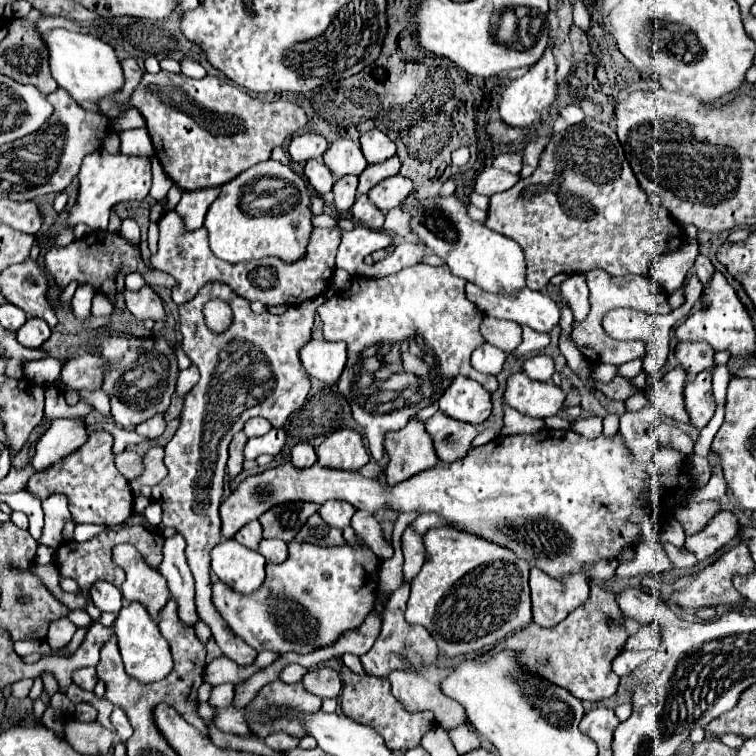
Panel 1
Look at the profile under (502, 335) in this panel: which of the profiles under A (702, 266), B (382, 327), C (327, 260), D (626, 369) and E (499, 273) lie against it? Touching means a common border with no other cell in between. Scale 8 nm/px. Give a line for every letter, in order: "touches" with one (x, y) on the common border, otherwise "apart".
A: apart
B: touches (480, 330)
C: apart
D: apart
E: apart

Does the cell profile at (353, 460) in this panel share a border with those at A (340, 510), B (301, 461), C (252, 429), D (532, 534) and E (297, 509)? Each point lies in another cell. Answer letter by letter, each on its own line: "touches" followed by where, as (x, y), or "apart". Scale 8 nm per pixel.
A: apart
B: touches (316, 455)
C: apart
D: touches (336, 469)
E: apart

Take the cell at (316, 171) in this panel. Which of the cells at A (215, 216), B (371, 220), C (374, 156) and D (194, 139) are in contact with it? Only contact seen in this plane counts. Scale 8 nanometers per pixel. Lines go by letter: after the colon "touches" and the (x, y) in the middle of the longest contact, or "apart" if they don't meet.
A: touches (308, 185)
B: apart
C: apart
D: apart

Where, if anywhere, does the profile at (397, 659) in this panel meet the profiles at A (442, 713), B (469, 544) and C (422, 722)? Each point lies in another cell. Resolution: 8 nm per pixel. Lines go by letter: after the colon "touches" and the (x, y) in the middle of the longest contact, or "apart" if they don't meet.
A: touches (413, 670)
B: touches (420, 624)
C: touches (375, 675)

